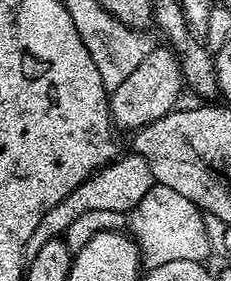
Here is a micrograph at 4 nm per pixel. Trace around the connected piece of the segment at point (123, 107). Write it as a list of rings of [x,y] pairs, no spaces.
[[[151,47],[150,53],[136,66],[136,70],[120,86],[109,93],[110,119],[114,121],[115,129],[130,128],[137,130],[147,128],[152,122],[164,118],[169,112],[179,107],[178,95],[184,91],[184,81],[181,62],[169,47]]]

